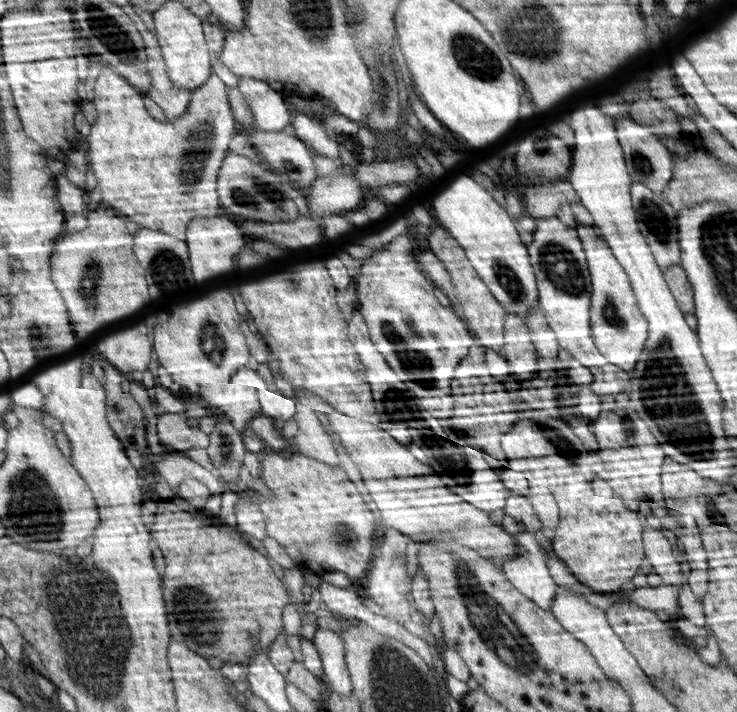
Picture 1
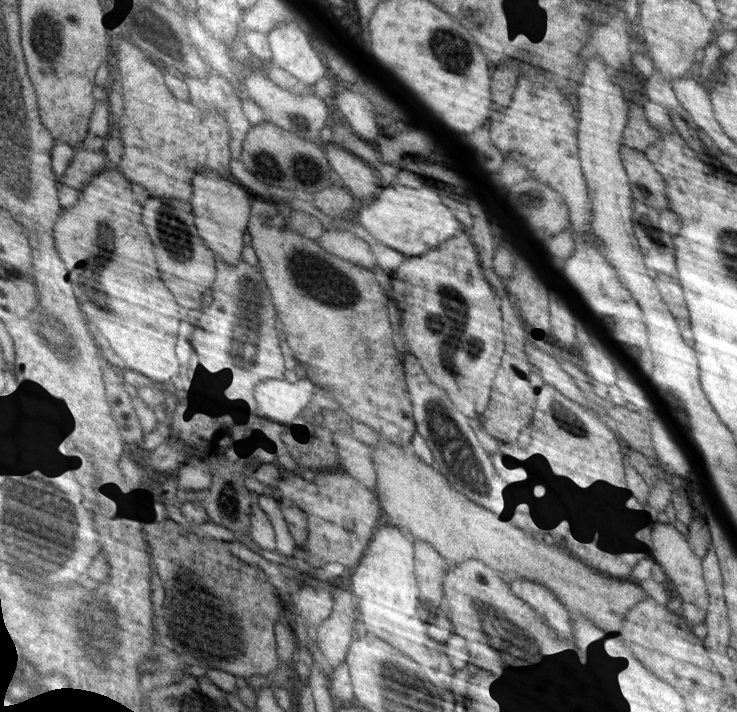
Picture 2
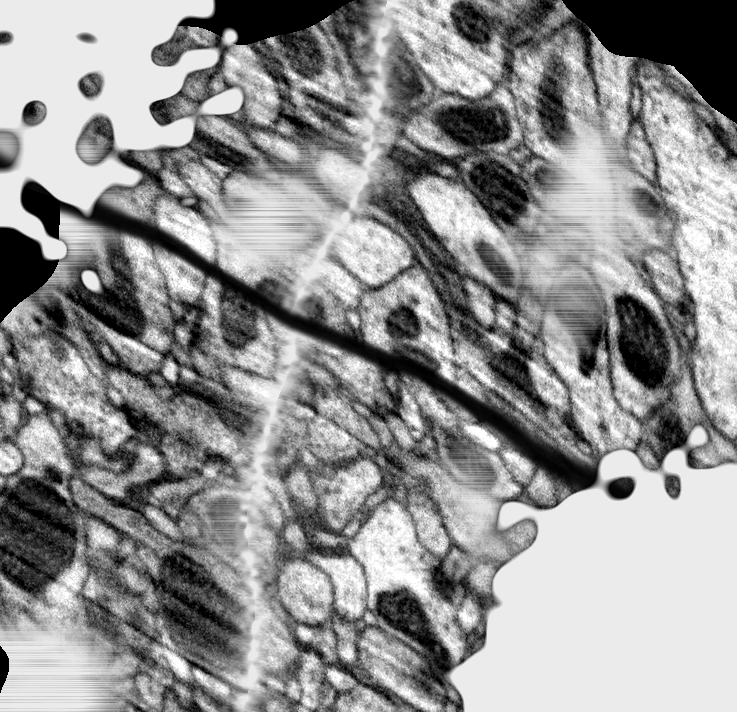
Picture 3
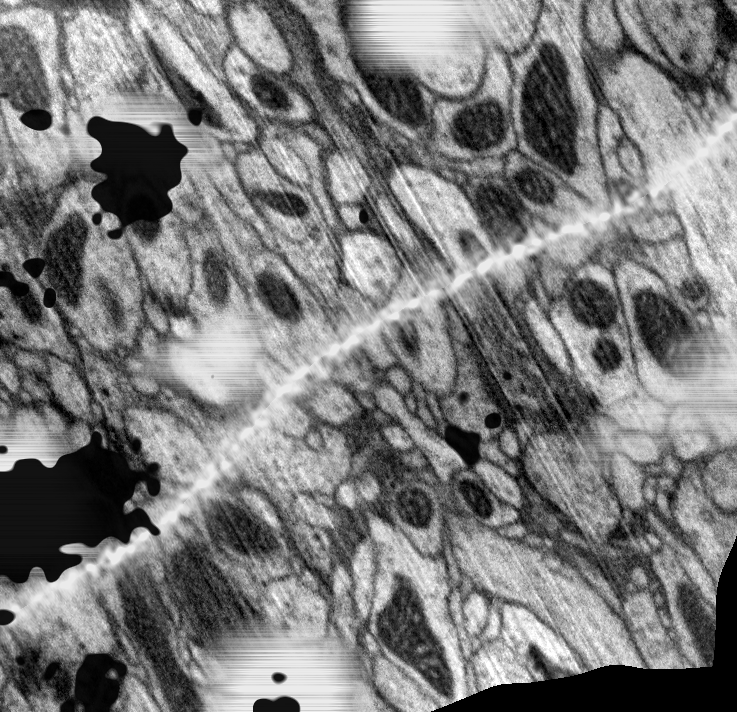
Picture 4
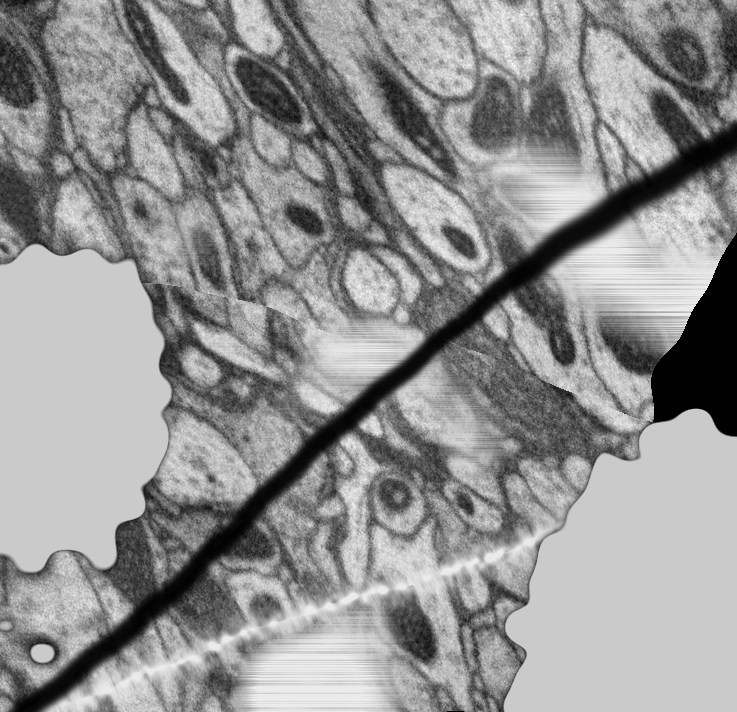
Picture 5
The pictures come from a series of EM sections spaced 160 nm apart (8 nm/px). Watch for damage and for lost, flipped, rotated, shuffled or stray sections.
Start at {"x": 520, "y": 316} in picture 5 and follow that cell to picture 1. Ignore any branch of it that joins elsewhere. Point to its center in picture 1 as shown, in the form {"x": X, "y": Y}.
{"x": 557, "y": 257}

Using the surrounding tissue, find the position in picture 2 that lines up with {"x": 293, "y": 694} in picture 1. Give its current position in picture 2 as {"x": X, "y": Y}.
{"x": 287, "y": 697}

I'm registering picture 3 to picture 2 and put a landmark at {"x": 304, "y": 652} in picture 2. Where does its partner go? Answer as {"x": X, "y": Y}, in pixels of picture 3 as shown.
{"x": 308, "y": 633}

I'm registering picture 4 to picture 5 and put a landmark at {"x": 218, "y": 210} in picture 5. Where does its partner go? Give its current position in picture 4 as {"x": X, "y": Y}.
{"x": 219, "y": 205}

